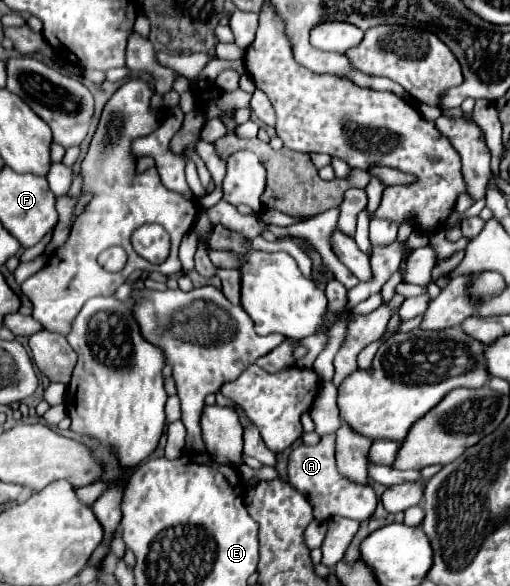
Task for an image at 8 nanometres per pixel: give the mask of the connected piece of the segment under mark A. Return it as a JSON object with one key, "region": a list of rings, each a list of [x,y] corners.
{"region":[[[335,434],[323,436],[317,446],[299,446],[289,456],[289,484],[297,488],[313,506],[317,520],[331,516],[345,516],[357,522],[365,522],[375,514],[377,498],[371,486],[357,486],[347,478],[339,476],[335,468]]]}

